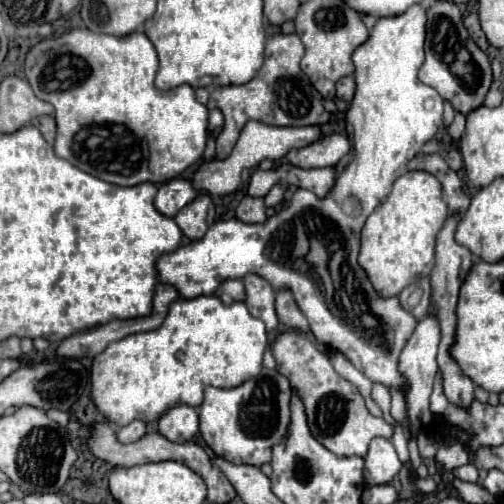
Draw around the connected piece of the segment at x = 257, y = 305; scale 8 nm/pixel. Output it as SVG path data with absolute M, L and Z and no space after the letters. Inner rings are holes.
M249 273L243 277L243 285L245 285L245 305L249 305L249 313L253 313L253 317L259 317L261 321L265 321L267 331L277 329L279 321L275 315L275 291L271 287L269 281L265 281L263 277Z

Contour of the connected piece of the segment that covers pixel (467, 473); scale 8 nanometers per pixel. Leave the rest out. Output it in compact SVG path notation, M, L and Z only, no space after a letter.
M467 463L455 469L455 475L465 482L475 483L479 479L478 469L471 463Z

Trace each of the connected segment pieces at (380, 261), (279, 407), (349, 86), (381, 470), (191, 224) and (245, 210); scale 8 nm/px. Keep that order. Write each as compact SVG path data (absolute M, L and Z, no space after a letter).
M407 171L393 183L385 203L369 215L361 231L359 265L365 269L379 297L395 297L413 281L427 277L435 263L435 235L449 215L441 199L439 181L427 171Z
M275 369L263 371L255 379L245 381L233 389L207 387L205 399L199 405L201 437L213 447L215 455L223 455L231 463L247 463L261 467L271 461L273 445L281 441L289 427L289 401L291 385Z
M343 77L341 81L337 81L337 97L341 97L343 101L351 101L355 95L355 79L353 77Z
M375 437L369 443L369 453L365 457L365 483L383 485L389 483L401 469L401 461L397 459L395 447L389 439Z
M201 193L201 195L197 195L195 201L185 205L185 209L181 209L175 215L175 221L185 237L201 239L207 233L207 229L209 229L209 221L207 221L209 205L211 205L209 195Z
M245 197L239 207L235 209L235 217L245 221L245 223L265 223L267 221L267 209L263 199L255 199L255 197Z

